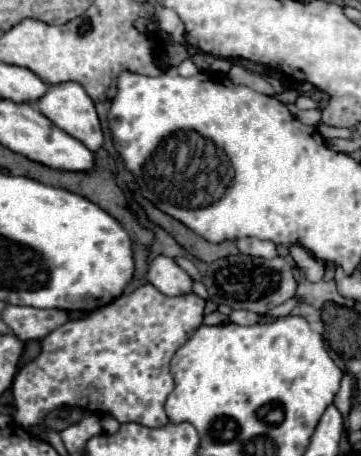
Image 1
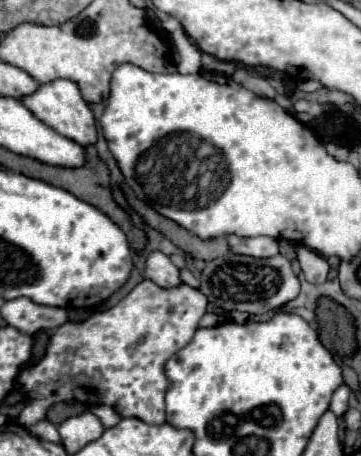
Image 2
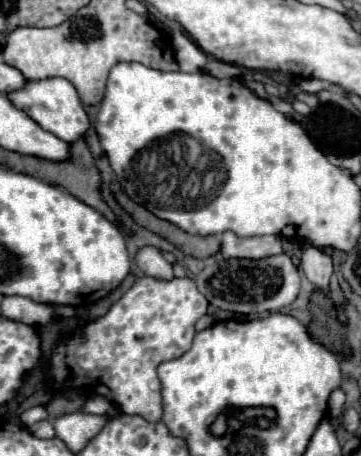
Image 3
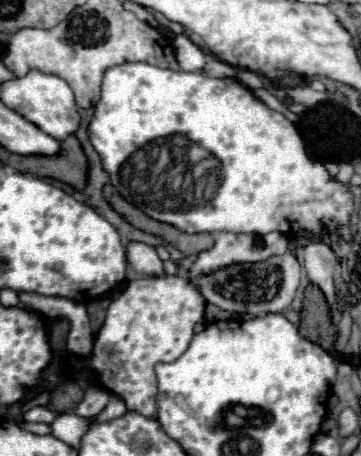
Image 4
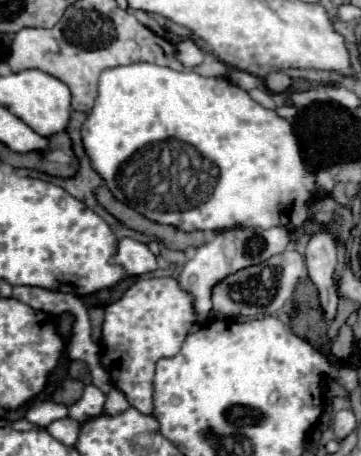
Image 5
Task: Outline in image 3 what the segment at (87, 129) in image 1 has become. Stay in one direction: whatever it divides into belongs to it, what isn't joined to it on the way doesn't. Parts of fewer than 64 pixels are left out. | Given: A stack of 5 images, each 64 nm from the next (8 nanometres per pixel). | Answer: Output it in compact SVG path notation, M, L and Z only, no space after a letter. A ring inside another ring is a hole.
M48 78L48 80L26 80L26 84L22 88L18 88L16 92L8 92L8 100L24 110L34 122L38 122L44 130L52 132L54 136L58 136L64 142L74 142L78 138L84 136L84 132L88 130L90 122L88 116L80 104L80 98L76 94L76 88L64 80L64 78Z

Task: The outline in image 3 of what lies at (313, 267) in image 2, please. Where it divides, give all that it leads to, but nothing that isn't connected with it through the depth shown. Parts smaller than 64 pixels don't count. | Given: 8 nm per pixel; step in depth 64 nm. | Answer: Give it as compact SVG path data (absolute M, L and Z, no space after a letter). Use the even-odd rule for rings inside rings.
M306 246L304 252L302 252L302 270L304 270L306 278L314 286L318 286L324 292L328 292L328 288L330 288L330 276L334 272L330 254L326 254L322 248Z

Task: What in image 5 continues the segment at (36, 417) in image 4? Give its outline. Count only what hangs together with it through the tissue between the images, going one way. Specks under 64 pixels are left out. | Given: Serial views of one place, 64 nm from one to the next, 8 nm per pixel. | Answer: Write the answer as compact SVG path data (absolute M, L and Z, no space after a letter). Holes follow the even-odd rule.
M42 402L38 406L32 406L26 412L26 418L32 424L42 426L42 428L46 428L48 424L52 424L54 420L60 420L64 416L66 416L66 406L64 404L56 404L56 402Z

